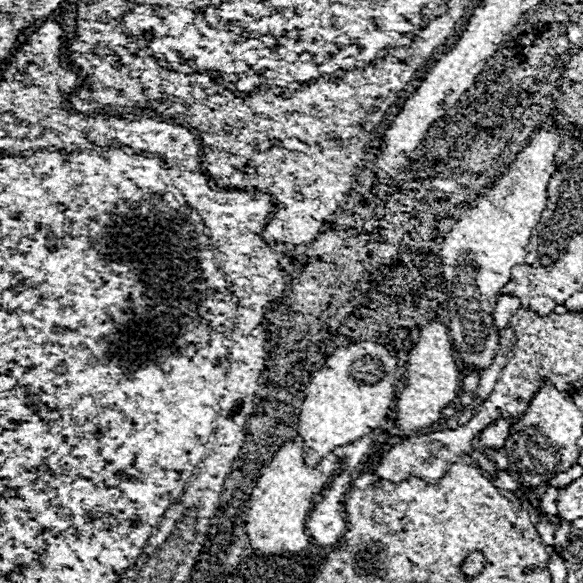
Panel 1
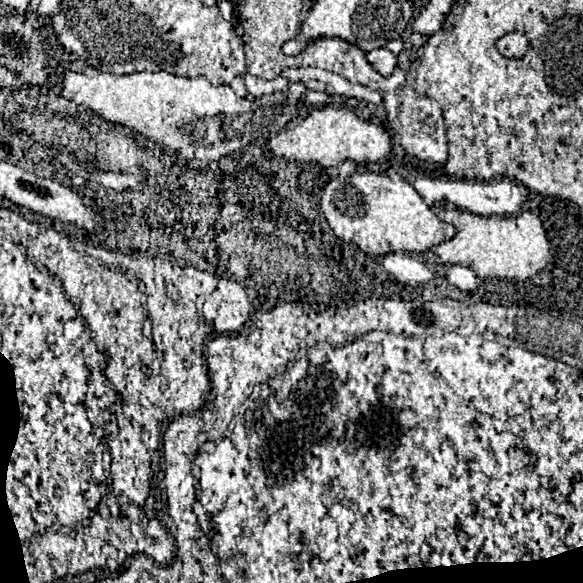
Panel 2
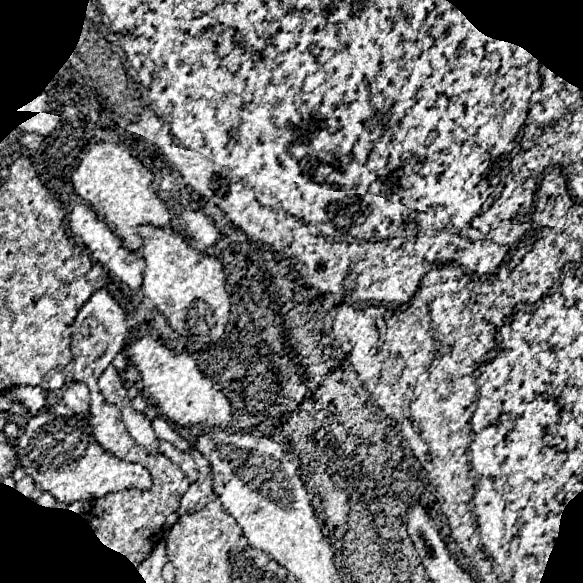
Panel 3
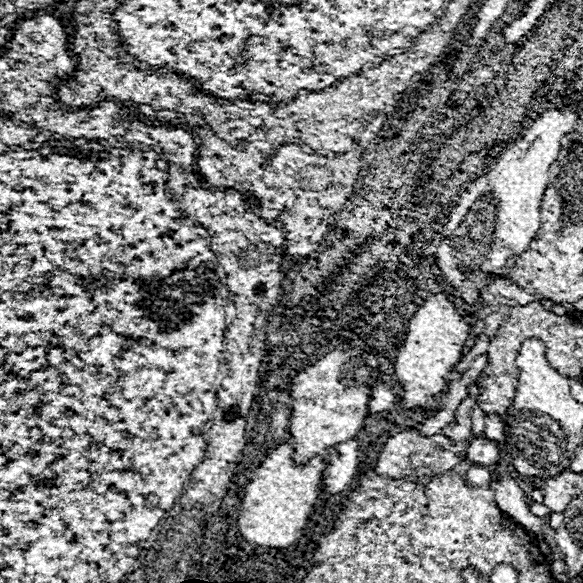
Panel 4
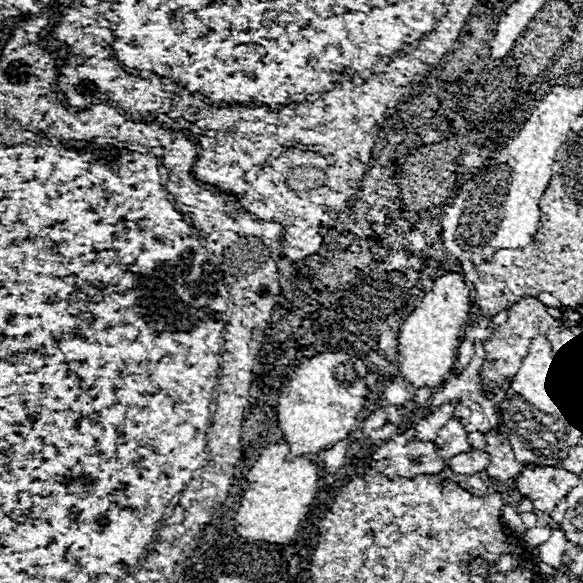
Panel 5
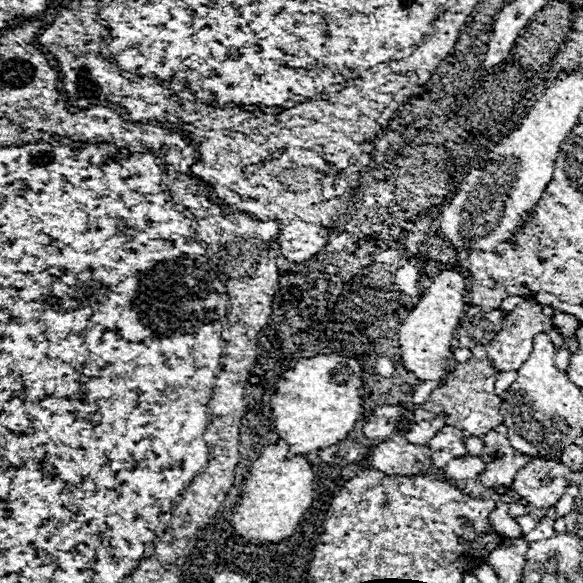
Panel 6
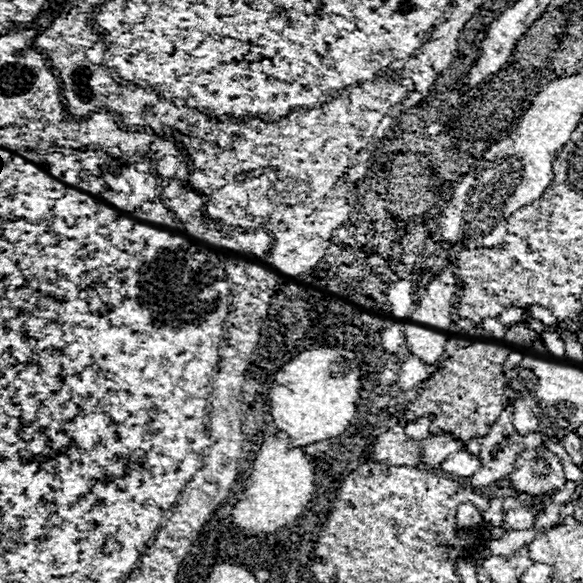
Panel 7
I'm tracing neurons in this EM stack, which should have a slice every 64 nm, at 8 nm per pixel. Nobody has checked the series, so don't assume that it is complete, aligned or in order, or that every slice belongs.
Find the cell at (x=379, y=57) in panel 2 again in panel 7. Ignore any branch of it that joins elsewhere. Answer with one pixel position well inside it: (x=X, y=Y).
(x=461, y=465)

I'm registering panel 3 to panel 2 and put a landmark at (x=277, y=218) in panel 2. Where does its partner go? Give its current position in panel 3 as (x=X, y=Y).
(x=263, y=357)

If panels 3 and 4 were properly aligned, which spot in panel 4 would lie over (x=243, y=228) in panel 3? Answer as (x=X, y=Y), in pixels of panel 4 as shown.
(x=259, y=373)

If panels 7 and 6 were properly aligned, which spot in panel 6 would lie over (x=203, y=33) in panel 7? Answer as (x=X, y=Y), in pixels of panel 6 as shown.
(x=205, y=27)

